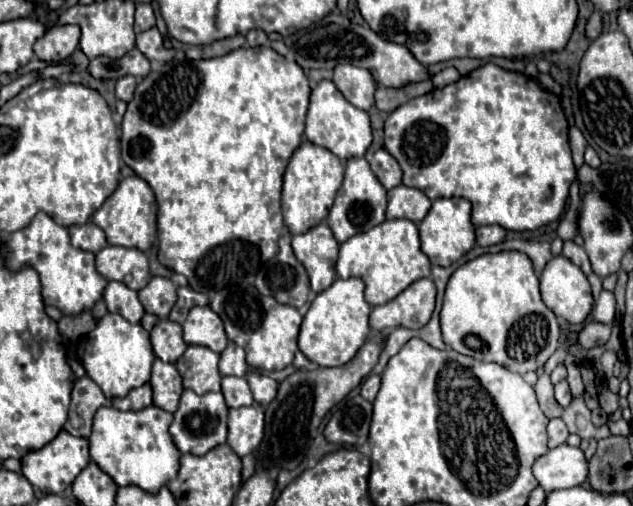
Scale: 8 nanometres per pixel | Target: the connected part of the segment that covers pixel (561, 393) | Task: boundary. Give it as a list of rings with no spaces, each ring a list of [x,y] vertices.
[[[565,380],[555,386],[555,400],[557,400],[561,406],[567,406],[567,404],[571,402],[571,392],[569,392],[569,386],[567,386]]]

